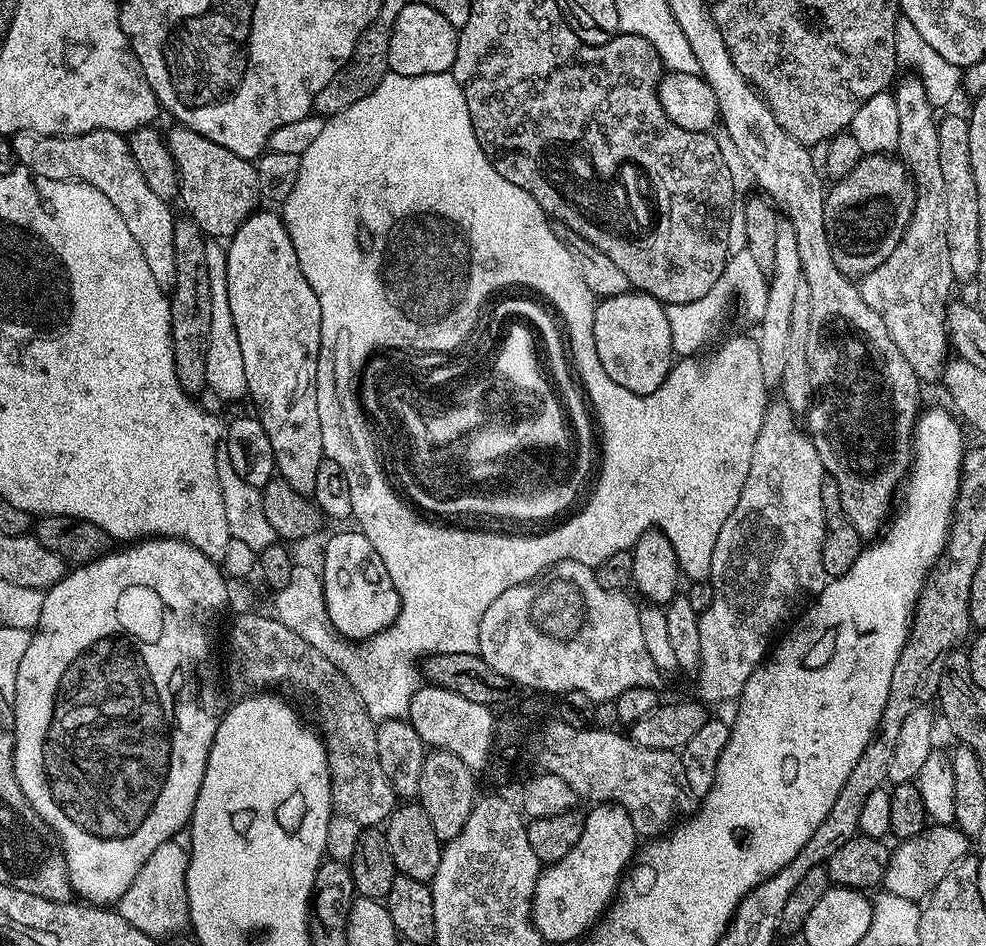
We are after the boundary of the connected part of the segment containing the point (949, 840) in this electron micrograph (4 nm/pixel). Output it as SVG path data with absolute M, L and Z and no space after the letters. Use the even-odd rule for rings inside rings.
M933 823L923 833L924 849L920 849L916 842L904 842L900 849L891 853L888 869L882 881L883 887L890 893L901 898L920 902L931 894L938 882L946 878L946 874L962 857L969 855L969 837L965 836L959 828L951 824Z

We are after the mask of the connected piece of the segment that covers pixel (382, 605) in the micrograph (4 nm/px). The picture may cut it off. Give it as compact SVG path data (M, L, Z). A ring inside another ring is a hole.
M340 532L328 540L326 572L322 574L325 602L333 627L343 637L359 642L383 632L395 623L399 600L392 575L386 570L378 550L363 532Z

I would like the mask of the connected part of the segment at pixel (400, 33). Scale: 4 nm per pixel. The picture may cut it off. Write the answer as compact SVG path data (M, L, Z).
M409 2L402 6L402 11L392 27L390 34L390 54L388 66L392 72L403 76L417 76L418 74L438 74L451 72L456 57L456 37L458 30L434 10L423 2Z

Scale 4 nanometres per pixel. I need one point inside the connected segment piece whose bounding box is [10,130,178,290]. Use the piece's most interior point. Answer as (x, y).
(102, 159)

